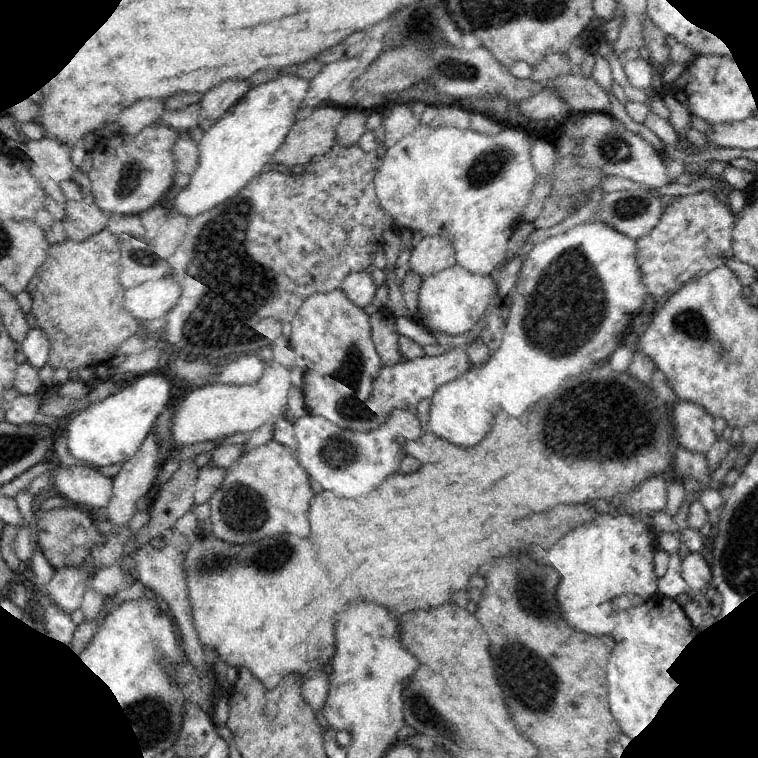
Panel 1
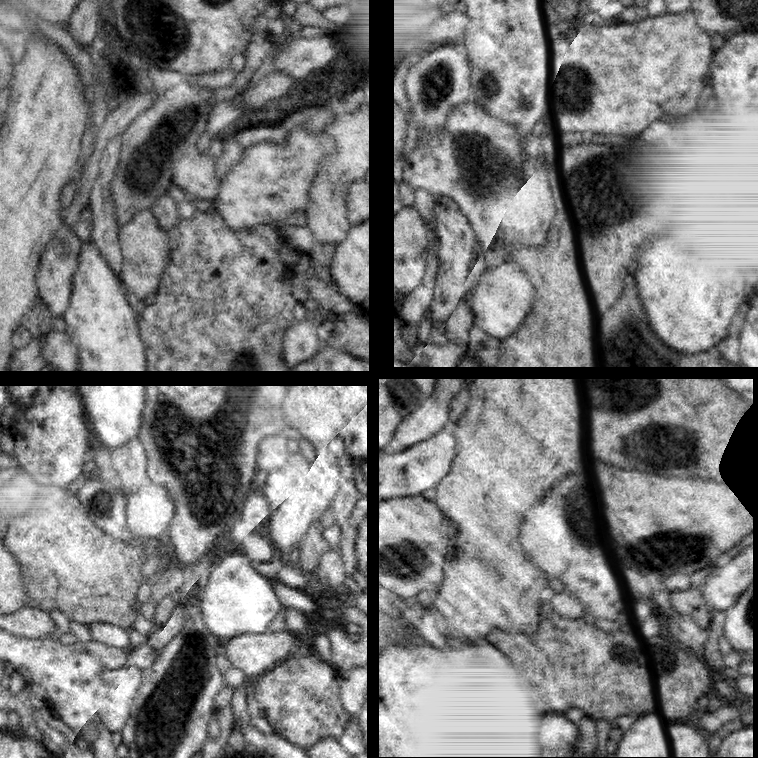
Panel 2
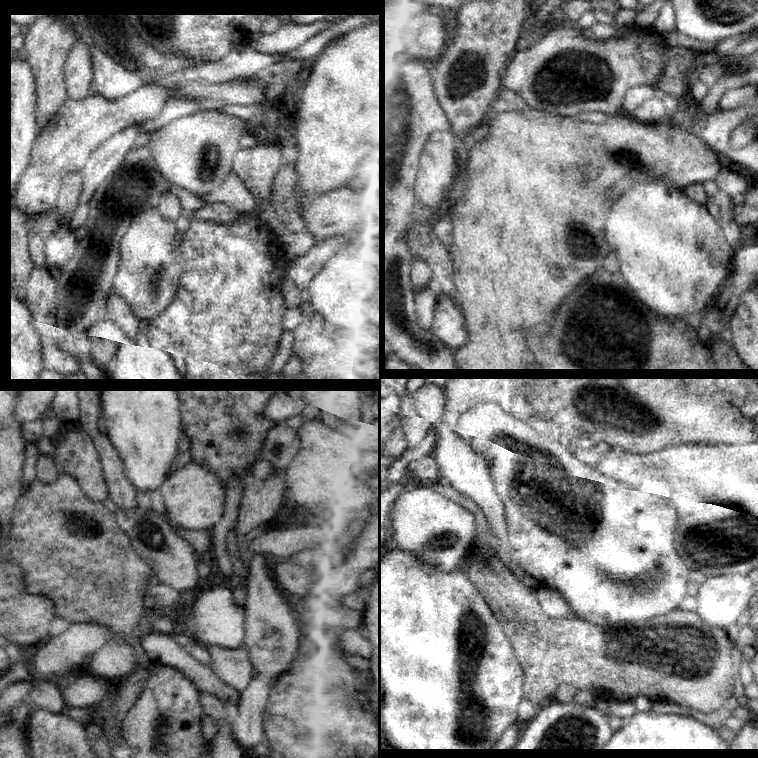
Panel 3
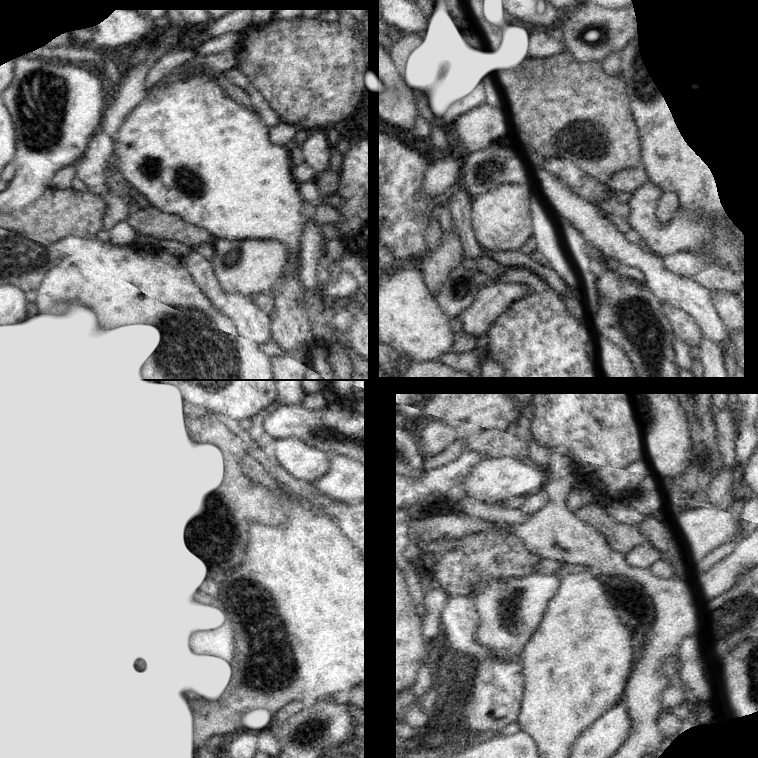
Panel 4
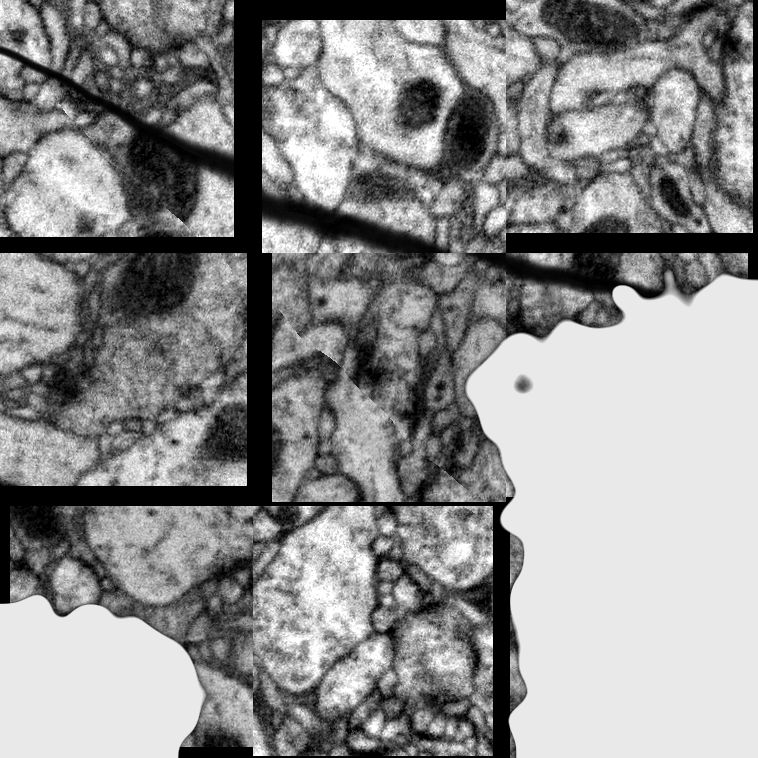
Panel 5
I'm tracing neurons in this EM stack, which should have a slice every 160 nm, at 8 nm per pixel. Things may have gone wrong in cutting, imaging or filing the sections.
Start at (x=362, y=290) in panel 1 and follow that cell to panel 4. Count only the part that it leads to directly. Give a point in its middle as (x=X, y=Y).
(x=492, y=299)

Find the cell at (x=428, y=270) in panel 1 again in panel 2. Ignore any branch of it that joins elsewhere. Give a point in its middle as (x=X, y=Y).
(x=359, y=136)

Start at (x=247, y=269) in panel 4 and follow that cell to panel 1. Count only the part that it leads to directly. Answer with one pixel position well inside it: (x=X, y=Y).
(x=267, y=490)

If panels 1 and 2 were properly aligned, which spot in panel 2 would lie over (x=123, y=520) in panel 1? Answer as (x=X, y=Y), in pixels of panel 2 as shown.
(x=317, y=656)

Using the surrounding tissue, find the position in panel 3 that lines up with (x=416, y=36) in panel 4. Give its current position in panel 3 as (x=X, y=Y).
(x=212, y=680)

